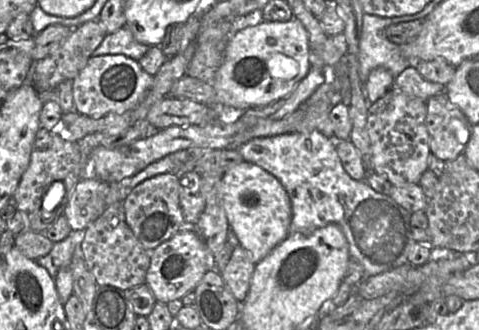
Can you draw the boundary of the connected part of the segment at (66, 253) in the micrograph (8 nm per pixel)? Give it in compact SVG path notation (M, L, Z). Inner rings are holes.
M72 231L62 241L54 242L51 251L46 256L33 261L45 268L54 279L60 269L70 267L75 247L81 245L83 237L84 231Z

